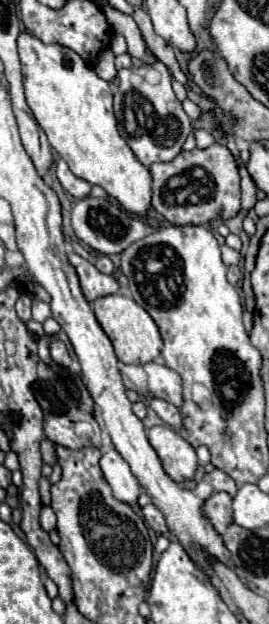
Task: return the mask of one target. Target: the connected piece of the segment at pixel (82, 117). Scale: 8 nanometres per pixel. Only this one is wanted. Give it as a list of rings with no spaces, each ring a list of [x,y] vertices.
[[[29,31],[19,33],[17,47],[23,65],[27,103],[45,131],[49,145],[69,163],[69,169],[77,177],[103,187],[119,201],[121,209],[133,215],[147,215],[151,209],[149,169],[137,161],[117,131],[109,83],[101,79],[73,49],[59,43],[43,43]]]

